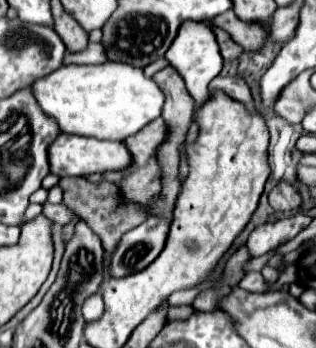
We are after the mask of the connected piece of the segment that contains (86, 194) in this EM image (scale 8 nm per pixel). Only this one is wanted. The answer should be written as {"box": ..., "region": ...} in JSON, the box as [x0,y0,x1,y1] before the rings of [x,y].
{"box":[60,177,146,265],"region":[[[64,177],[60,179],[60,187],[64,191],[64,205],[68,205],[78,217],[82,217],[88,223],[88,227],[102,239],[102,247],[106,251],[104,253],[106,265],[110,263],[110,257],[116,251],[116,245],[122,239],[122,235],[138,227],[146,219],[146,213],[138,205],[134,203],[120,205],[118,187],[108,181],[102,181],[96,185],[96,183],[90,183],[86,177]]]}

